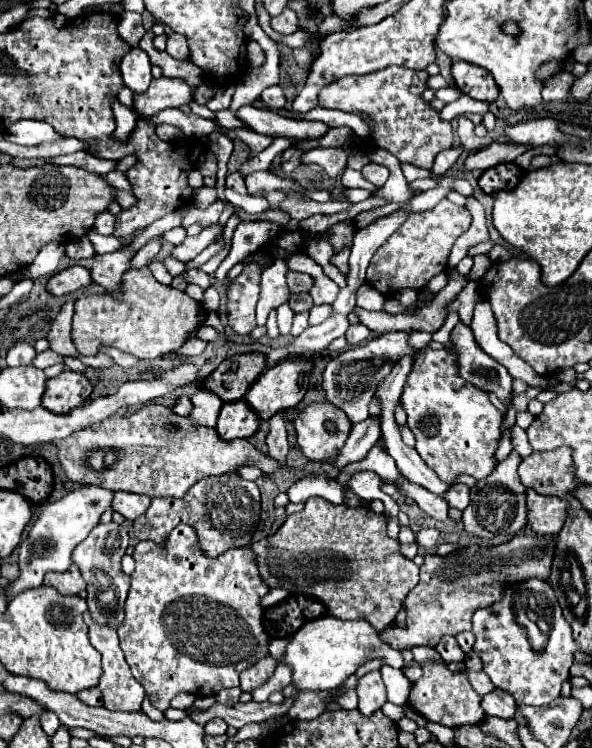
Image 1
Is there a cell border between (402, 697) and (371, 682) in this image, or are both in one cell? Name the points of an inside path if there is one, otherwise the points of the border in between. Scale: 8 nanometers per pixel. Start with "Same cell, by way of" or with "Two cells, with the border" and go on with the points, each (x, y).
Two cells, with the border (380, 670), (382, 681), (386, 686), (387, 701)

